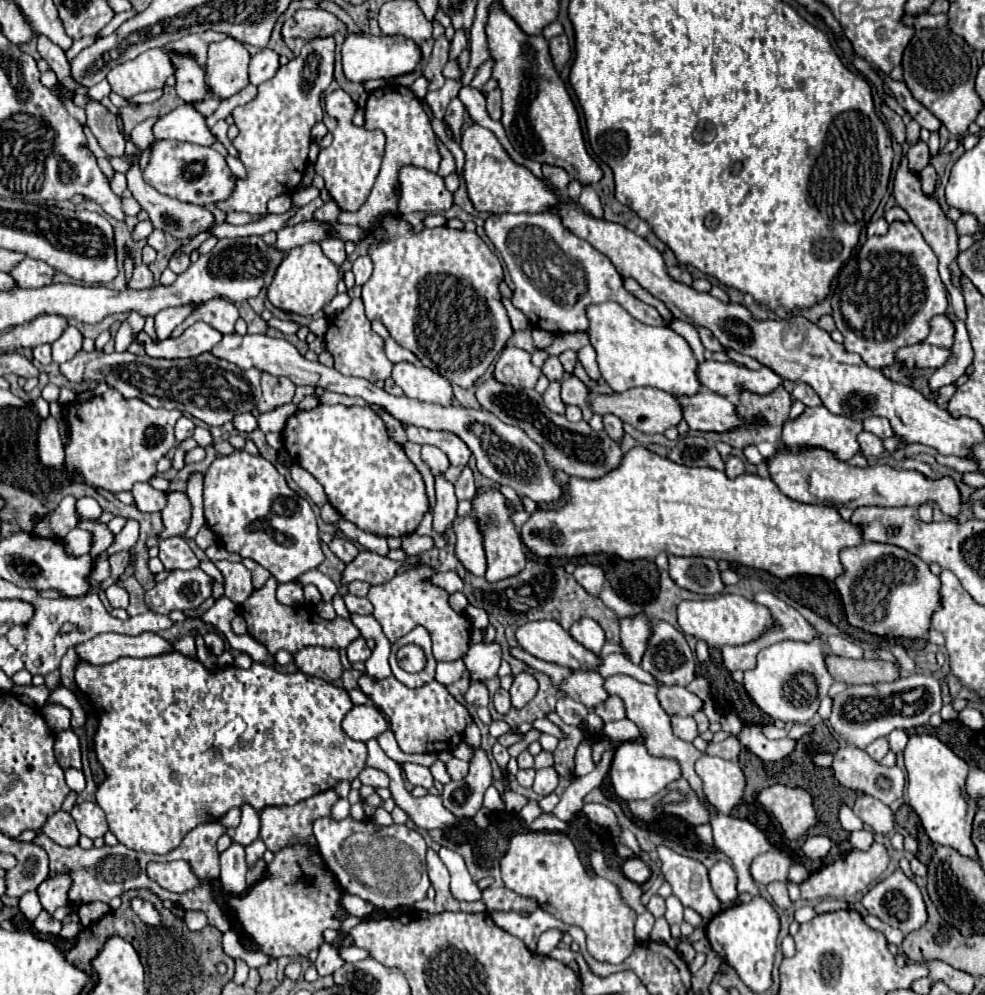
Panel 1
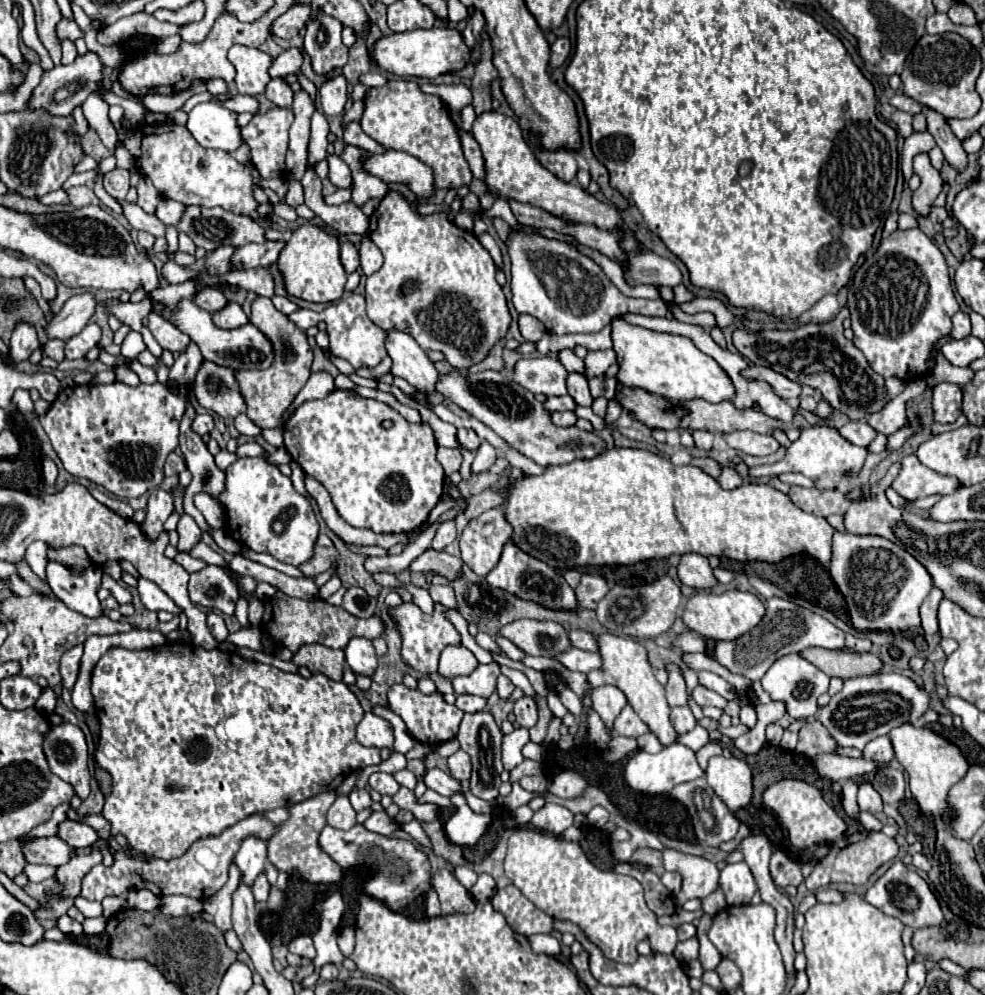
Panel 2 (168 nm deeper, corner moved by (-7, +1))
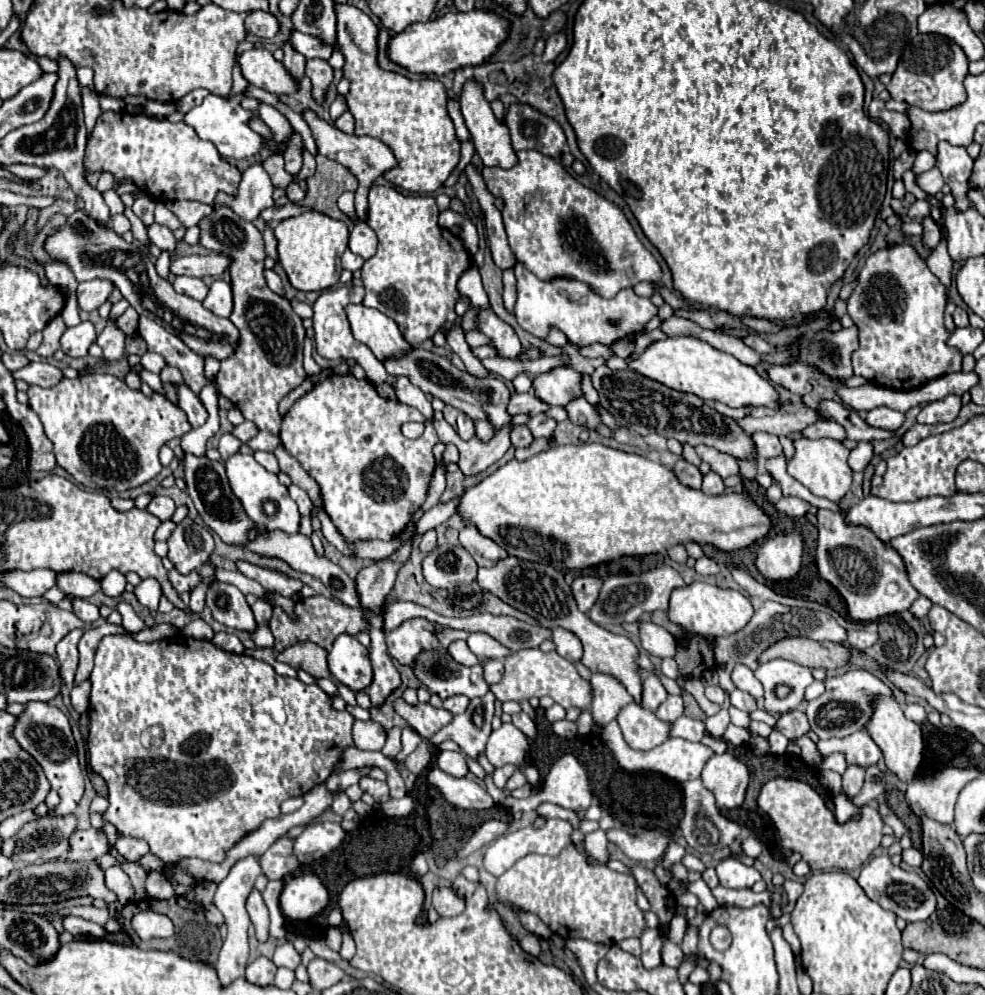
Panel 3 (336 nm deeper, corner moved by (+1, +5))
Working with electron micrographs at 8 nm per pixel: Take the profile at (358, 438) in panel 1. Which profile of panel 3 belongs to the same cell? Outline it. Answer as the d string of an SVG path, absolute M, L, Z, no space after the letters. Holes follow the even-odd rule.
M330 375L320 385L312 387L300 397L282 419L280 441L284 449L298 459L302 469L316 479L322 491L324 511L338 527L346 541L356 539L384 539L390 541L396 531L402 531L412 519L414 511L424 503L428 485L436 467L432 447L438 443L436 429L418 409L382 399L370 381L358 381L352 375ZM406 421L418 421L424 425L424 433L418 439L402 435L400 425Z

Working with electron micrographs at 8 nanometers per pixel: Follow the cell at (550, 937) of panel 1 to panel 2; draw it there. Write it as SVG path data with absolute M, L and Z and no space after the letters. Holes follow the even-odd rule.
M530 935L530 945L532 951L542 953L542 955L550 955L556 957L560 953L560 941L554 935Z

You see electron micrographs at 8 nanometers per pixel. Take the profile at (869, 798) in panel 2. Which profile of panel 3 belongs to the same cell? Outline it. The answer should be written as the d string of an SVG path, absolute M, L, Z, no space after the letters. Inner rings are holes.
M848 765L846 773L842 775L842 787L848 793L848 797L856 797L864 785L864 767Z

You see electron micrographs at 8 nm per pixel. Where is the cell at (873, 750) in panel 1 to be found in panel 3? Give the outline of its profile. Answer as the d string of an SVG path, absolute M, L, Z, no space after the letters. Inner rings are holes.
M858 731L856 735L844 739L818 741L818 751L824 757L832 753L842 753L846 757L846 763L860 767L870 767L882 759L880 747L872 741L872 737L866 731Z

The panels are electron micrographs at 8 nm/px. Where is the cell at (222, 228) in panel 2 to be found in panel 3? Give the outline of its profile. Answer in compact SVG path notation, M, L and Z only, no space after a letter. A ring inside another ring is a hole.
M218 207L198 223L198 229L202 247L232 255L232 267L228 271L232 277L234 311L230 319L242 335L236 355L222 361L216 377L218 391L222 397L230 399L248 421L254 421L260 431L278 433L282 421L278 413L280 399L306 379L306 371L302 367L302 319L292 311L288 299L268 289L262 275L266 257L264 239L250 221L244 221L228 207Z

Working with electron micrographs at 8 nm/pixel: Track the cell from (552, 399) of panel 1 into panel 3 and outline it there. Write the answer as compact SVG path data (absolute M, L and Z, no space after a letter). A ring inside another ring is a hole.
M540 413L528 421L528 429L532 431L534 437L552 437L556 425L558 423L552 417L548 417L546 413Z

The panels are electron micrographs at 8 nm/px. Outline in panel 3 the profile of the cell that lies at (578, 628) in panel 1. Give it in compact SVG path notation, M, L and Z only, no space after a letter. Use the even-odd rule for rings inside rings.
M556 627L554 635L552 635L552 641L556 643L556 653L558 655L562 655L564 659L568 659L572 663L580 661L580 657L582 657L582 643L580 643L580 639L572 631Z

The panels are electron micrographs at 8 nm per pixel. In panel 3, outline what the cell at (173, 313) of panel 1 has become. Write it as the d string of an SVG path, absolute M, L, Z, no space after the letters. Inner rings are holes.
M140 317L138 333L140 333L140 337L144 337L148 351L160 353L168 365L178 367L182 371L186 385L194 393L202 391L202 387L208 383L208 379L204 375L204 357L196 355L176 335L164 331L164 327L160 327L152 319Z

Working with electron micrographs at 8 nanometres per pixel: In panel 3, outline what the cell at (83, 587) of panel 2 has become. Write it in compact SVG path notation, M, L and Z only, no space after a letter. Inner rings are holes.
M74 597L74 599L70 599L70 601L72 601L74 613L76 613L84 623L92 625L92 623L96 623L96 621L100 619L100 613L98 613L98 607L96 607L96 605L92 605L92 603L88 603L86 599L80 599L80 597Z

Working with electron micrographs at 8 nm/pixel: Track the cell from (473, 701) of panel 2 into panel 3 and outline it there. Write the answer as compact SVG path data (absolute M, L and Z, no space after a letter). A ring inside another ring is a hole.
M454 695L454 697L448 697L448 699L444 701L444 707L446 707L448 711L452 711L454 715L458 715L458 713L464 713L464 711L466 711L468 703L470 703L470 699L468 699L466 695Z

